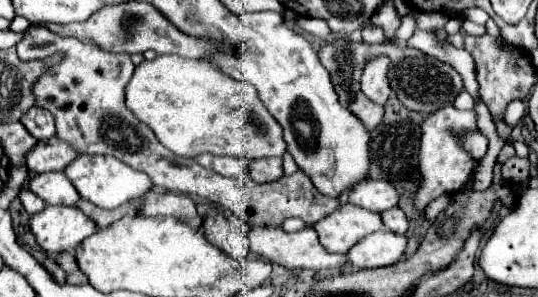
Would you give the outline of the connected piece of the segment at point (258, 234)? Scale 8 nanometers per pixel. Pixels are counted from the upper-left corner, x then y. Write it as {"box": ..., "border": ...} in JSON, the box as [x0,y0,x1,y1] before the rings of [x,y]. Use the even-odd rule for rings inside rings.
{"box":[249,227,347,269],"border":[[[259,227],[259,229],[251,229],[249,233],[249,243],[251,243],[251,251],[259,253],[263,259],[269,259],[271,263],[289,267],[289,269],[331,269],[331,267],[341,267],[347,263],[345,255],[333,255],[329,253],[317,237],[317,231],[313,227],[303,227],[295,233],[285,233],[281,227]]]}

